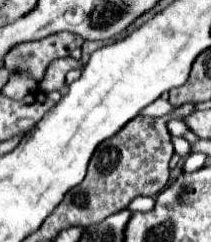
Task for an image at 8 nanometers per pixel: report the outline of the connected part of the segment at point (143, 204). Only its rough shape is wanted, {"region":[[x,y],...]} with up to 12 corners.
{"region":[[137,197],[129,203],[129,211],[151,211],[153,197]]}

